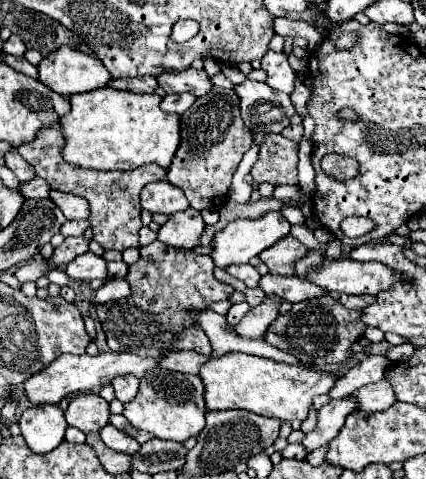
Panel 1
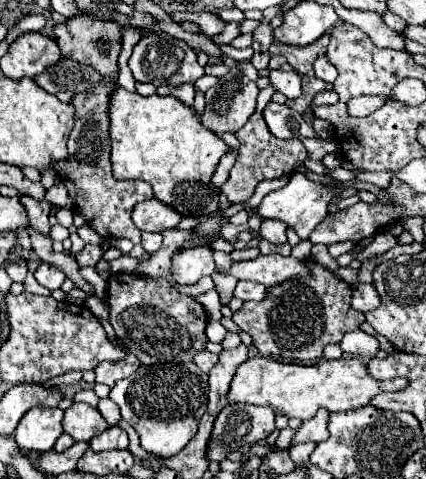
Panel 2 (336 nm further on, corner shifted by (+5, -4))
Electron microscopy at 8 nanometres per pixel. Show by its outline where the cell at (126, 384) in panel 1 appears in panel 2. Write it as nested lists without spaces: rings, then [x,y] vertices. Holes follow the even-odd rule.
[[[127,354],[119,362],[100,362],[97,367],[99,367],[99,383],[113,388],[117,380],[131,376],[139,368],[139,360],[133,354]]]

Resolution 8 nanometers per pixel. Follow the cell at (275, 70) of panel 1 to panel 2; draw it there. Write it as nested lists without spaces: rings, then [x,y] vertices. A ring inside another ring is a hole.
[[[271,70],[269,72],[269,84],[285,94],[287,98],[297,98],[301,96],[301,76],[297,72],[285,72],[285,70]]]

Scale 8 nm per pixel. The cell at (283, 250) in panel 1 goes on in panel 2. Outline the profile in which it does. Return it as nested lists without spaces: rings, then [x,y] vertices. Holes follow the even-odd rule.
[[[277,222],[261,224],[261,236],[271,244],[287,244],[287,234],[285,232],[287,232],[285,224],[277,224]]]

